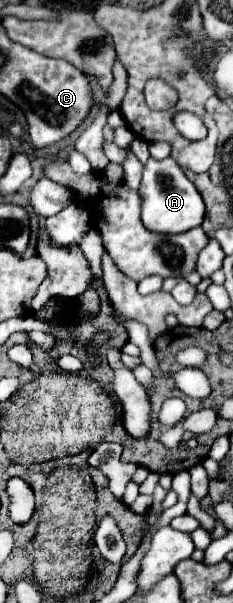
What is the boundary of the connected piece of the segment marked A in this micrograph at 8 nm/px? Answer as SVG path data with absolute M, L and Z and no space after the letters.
M172 157L162 159L162 161L148 159L148 163L144 165L144 175L142 175L138 193L142 199L142 205L140 205L142 223L152 233L176 235L176 233L190 231L190 229L202 225L202 221L204 221L204 215L206 215L204 201L202 201L200 193L196 191L196 187L188 181L184 171L180 169L180 165L174 163Z

